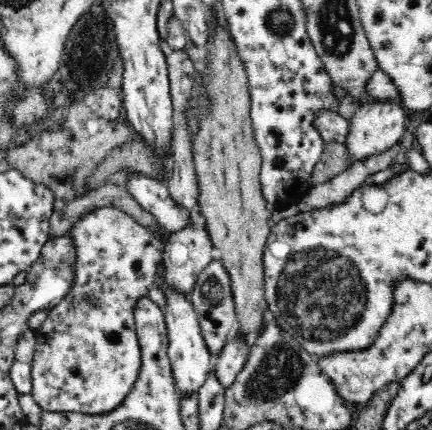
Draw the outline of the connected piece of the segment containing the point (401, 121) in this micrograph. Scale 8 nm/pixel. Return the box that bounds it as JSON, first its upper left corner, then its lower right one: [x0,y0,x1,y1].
[344,100,410,164]

